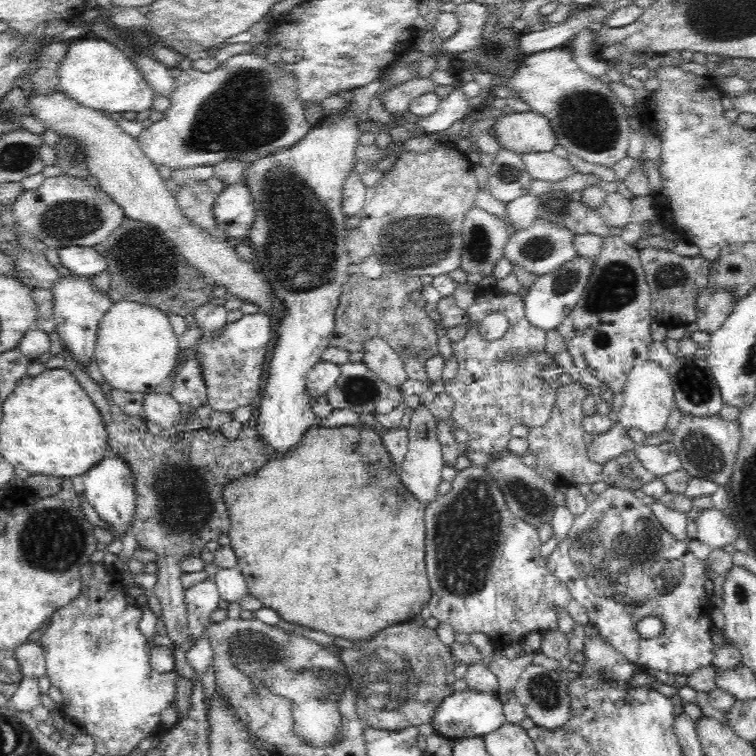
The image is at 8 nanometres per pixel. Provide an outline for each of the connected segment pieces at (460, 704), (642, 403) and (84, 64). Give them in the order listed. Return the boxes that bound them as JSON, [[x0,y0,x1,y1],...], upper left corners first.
[[430,688,507,741],[614,360,675,435],[58,40,154,112]]

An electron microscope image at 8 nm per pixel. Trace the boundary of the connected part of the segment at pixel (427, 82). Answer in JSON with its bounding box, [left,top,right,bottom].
[381,77,438,116]

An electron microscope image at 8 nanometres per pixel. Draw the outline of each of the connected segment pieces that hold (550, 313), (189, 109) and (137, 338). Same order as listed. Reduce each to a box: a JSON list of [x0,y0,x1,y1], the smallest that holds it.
[[523,255,593,333],[137,53,311,171],[95,302,180,395]]

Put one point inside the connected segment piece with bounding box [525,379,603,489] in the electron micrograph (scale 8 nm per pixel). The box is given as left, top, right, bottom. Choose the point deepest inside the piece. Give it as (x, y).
(561, 453)

